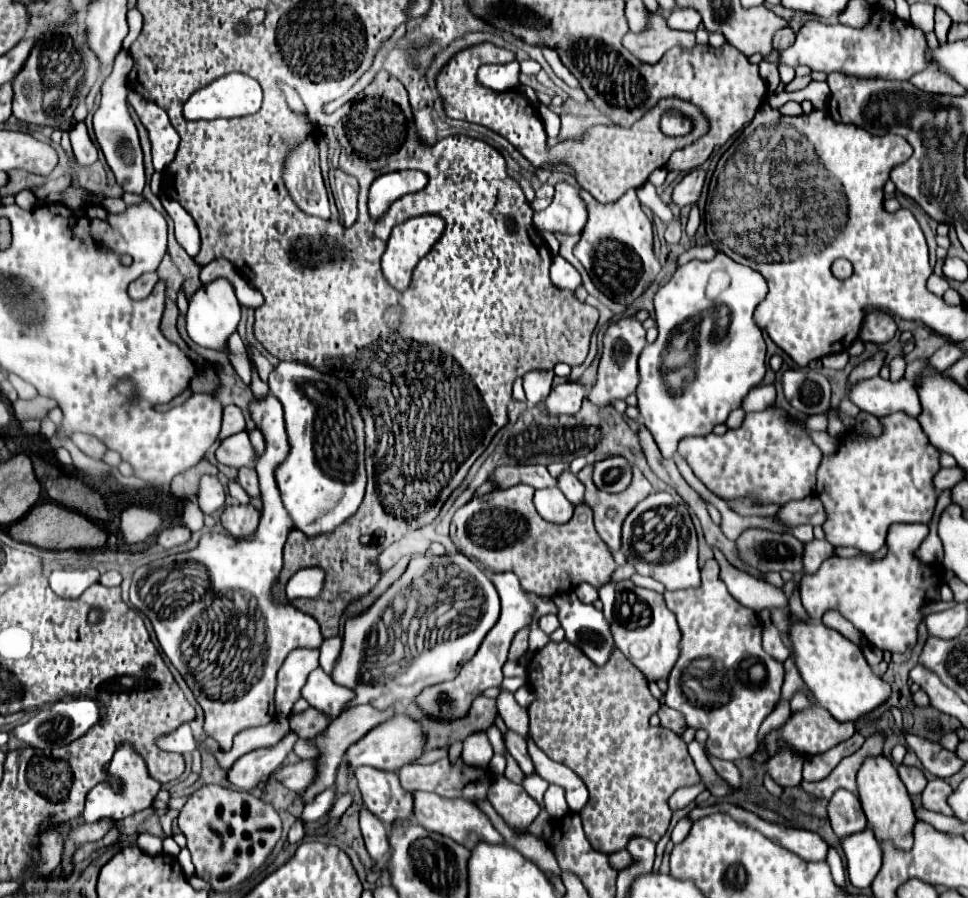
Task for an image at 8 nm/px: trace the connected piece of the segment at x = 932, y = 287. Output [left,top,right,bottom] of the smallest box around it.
[927,275,949,297]

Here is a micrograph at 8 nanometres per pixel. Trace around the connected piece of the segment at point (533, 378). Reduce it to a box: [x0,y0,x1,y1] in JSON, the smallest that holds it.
[523,369,553,405]

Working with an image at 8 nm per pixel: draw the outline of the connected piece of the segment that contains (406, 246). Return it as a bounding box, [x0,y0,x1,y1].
[381,215,445,291]

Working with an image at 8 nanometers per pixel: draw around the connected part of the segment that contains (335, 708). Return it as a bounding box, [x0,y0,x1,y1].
[301,667,355,719]

